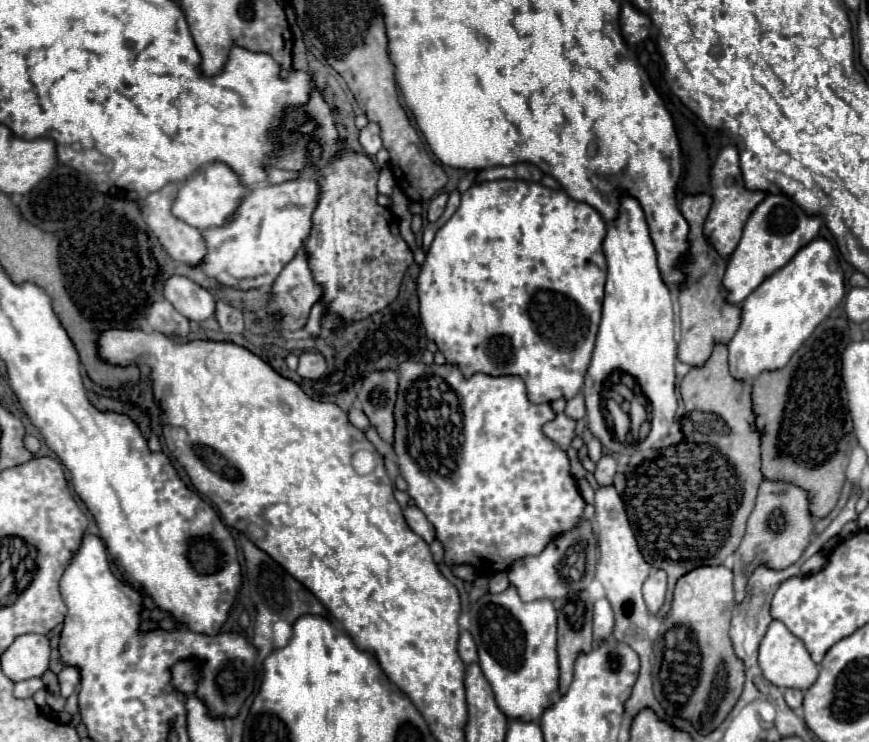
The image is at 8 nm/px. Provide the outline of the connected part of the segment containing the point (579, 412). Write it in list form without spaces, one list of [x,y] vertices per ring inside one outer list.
[[[582,394],[574,396],[572,400],[568,400],[564,414],[566,414],[568,418],[572,418],[572,420],[580,420],[580,418],[584,418],[586,410],[584,410],[584,398],[582,398]]]

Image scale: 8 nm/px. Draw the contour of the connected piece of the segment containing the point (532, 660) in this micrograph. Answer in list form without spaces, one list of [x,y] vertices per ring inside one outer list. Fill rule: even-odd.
[[[510,586],[500,594],[484,594],[470,608],[470,632],[478,646],[478,664],[490,682],[498,708],[508,720],[522,718],[524,722],[536,722],[554,704],[558,692],[558,656],[556,656],[556,610],[550,600],[522,602]]]

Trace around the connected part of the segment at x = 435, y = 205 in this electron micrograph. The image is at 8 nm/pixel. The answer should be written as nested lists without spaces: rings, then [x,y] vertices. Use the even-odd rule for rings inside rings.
[[[436,196],[436,198],[432,198],[430,204],[428,204],[428,210],[426,210],[426,220],[428,222],[436,222],[442,216],[442,212],[444,212],[446,202],[448,202],[448,196]]]

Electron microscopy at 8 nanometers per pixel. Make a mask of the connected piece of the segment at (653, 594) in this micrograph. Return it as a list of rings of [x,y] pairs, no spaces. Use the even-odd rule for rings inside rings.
[[[662,568],[646,578],[642,586],[642,594],[644,594],[650,614],[656,614],[662,608],[664,596],[666,596],[666,572]]]

